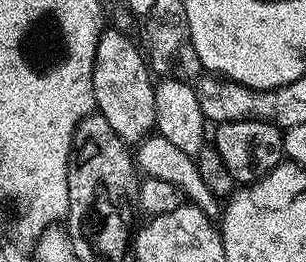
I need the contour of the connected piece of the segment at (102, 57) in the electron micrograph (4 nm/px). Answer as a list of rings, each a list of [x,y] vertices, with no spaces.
[[[103,31],[96,42],[92,66],[94,107],[104,118],[108,118],[108,126],[112,126],[112,130],[116,130],[121,140],[130,146],[137,145],[155,131],[155,81],[150,80],[150,76],[152,69],[139,45],[137,48],[122,32]]]

